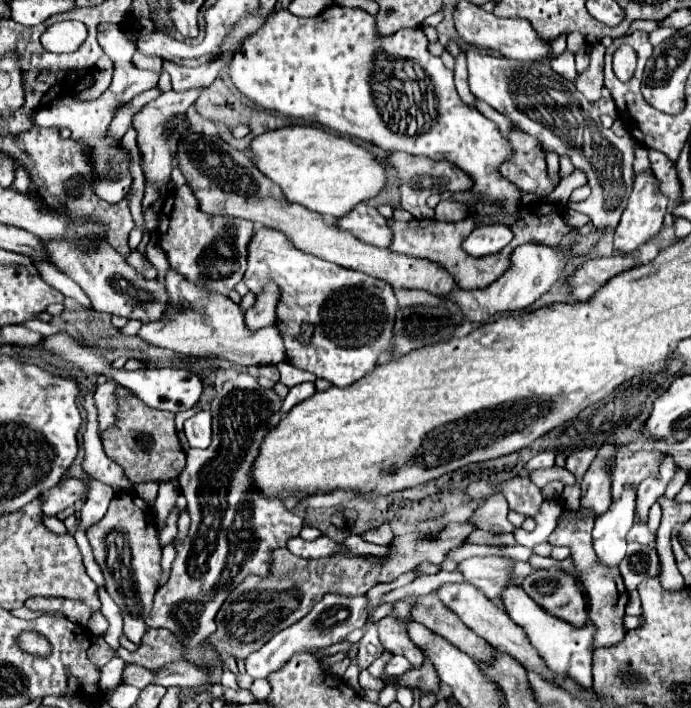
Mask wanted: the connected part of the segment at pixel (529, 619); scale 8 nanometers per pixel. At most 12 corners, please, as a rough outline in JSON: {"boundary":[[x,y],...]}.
{"boundary":[[509,580],[503,608],[547,670],[593,692],[595,622],[573,626]]}

